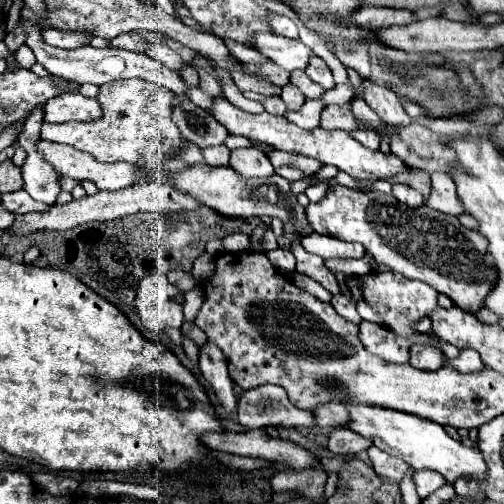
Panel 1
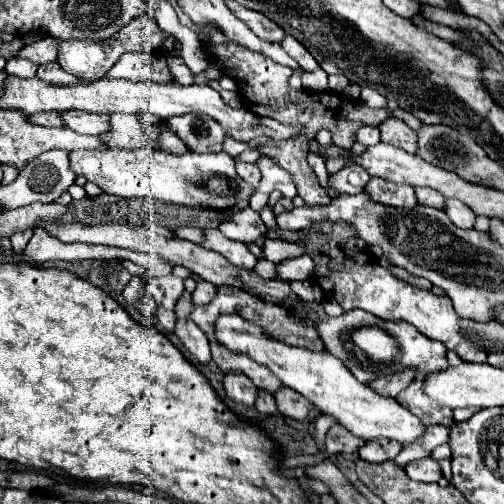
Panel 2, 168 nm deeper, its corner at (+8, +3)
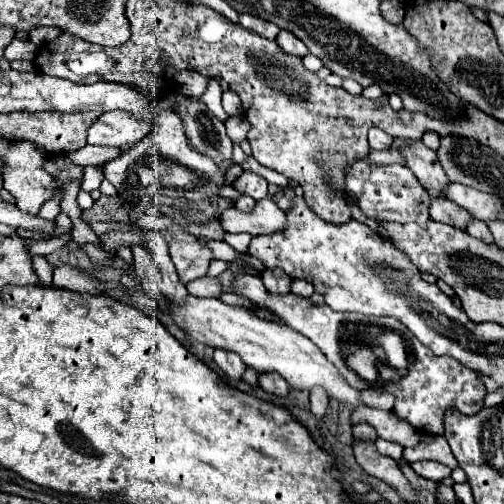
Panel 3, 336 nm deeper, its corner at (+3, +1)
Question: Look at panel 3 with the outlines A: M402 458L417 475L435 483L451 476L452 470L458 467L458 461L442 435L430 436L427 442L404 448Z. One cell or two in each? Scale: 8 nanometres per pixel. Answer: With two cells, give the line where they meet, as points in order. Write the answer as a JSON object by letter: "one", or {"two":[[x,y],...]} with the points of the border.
{"A":{"two":[[410,464],[416,460],[432,459],[443,462],[452,469]]}}

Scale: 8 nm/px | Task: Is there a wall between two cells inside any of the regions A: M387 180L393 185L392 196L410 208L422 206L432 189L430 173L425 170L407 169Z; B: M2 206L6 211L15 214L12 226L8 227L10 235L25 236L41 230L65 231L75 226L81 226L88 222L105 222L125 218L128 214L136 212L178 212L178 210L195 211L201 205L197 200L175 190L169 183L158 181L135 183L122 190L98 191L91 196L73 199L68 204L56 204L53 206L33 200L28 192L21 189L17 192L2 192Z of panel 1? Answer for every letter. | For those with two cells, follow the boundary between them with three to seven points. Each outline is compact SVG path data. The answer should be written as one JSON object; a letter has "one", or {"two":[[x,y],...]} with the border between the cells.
{"A":{"two":[[393,185],[397,182],[406,183],[413,187],[424,199]]},"B":{"two":[[50,208],[33,211],[16,216]]}}

